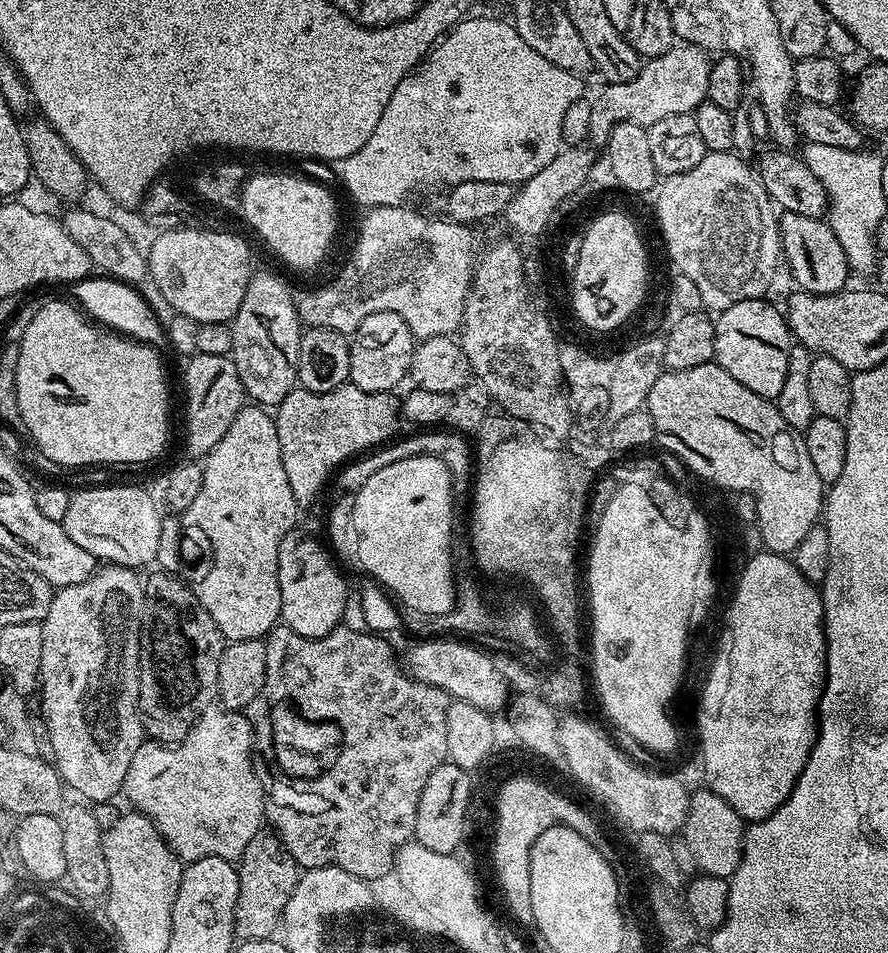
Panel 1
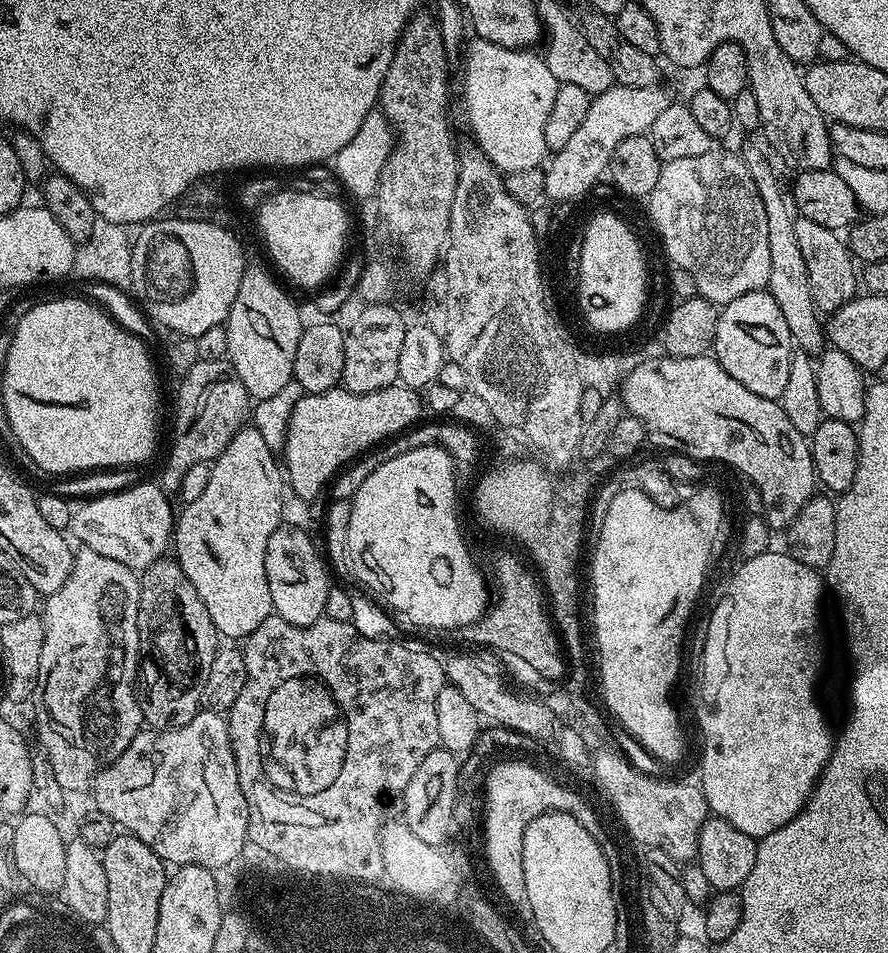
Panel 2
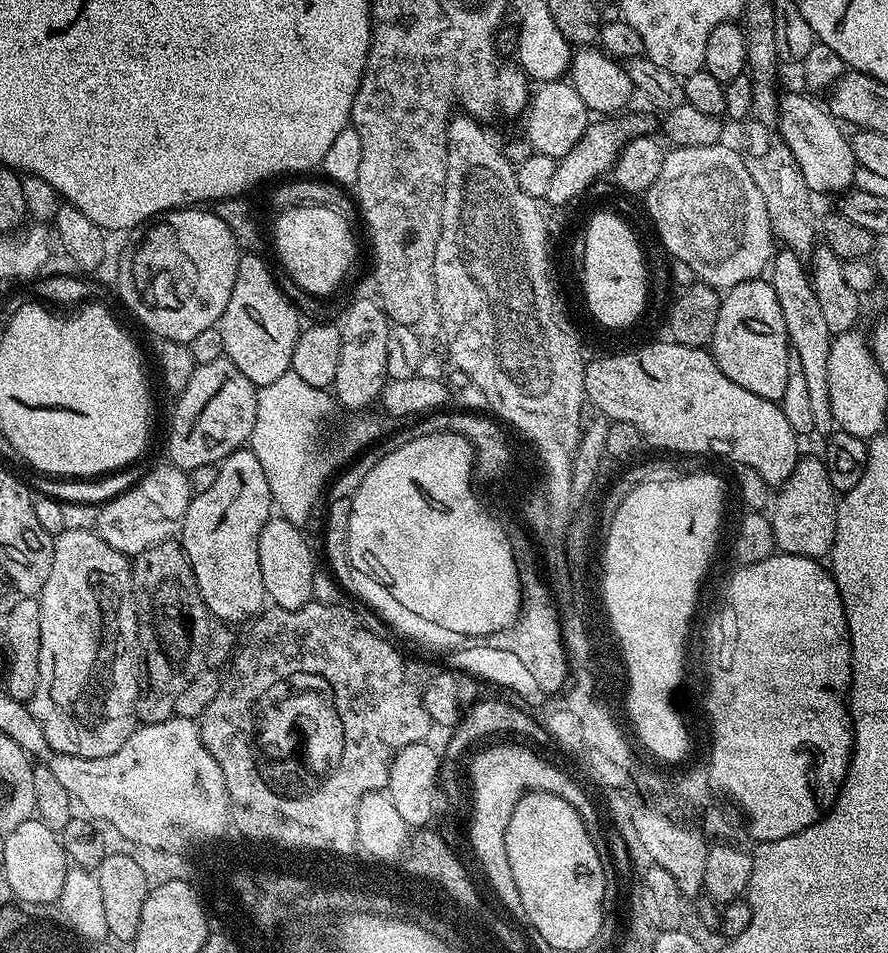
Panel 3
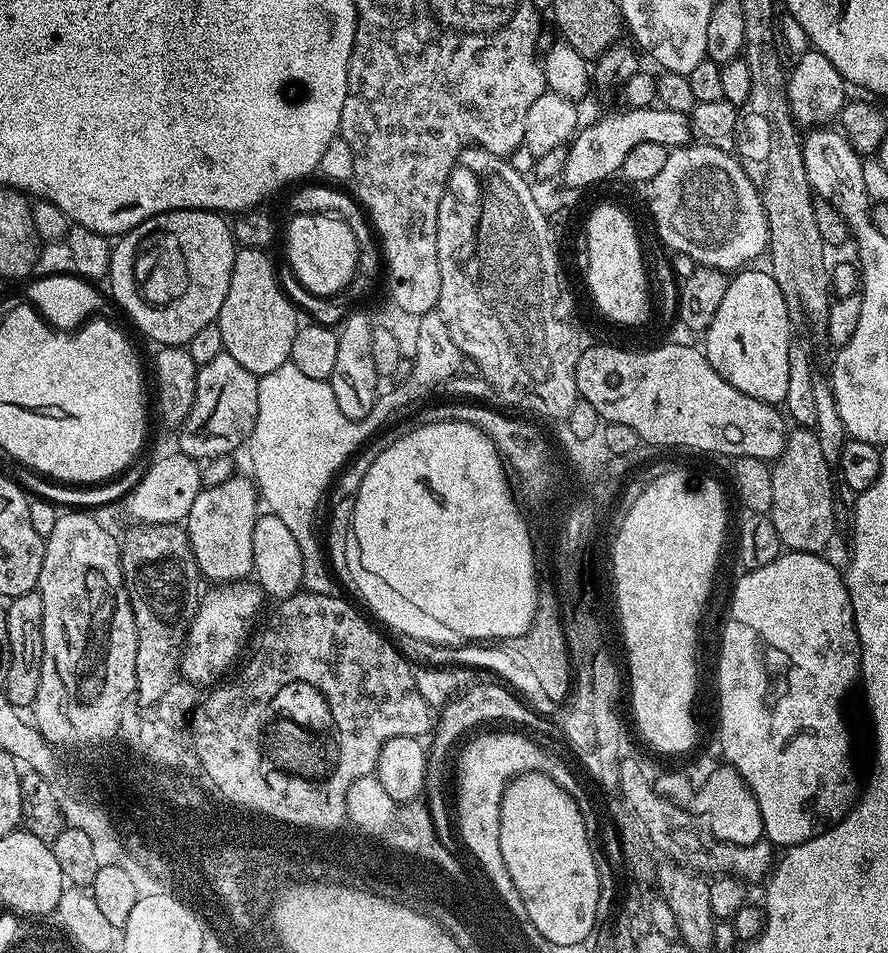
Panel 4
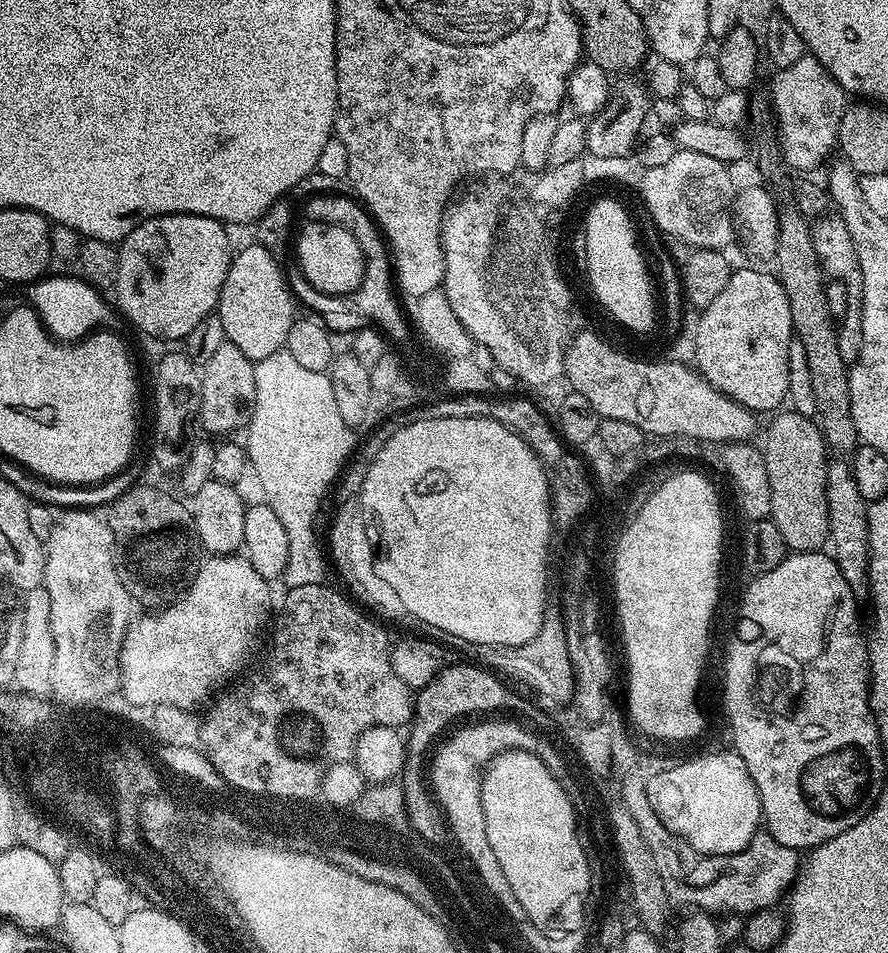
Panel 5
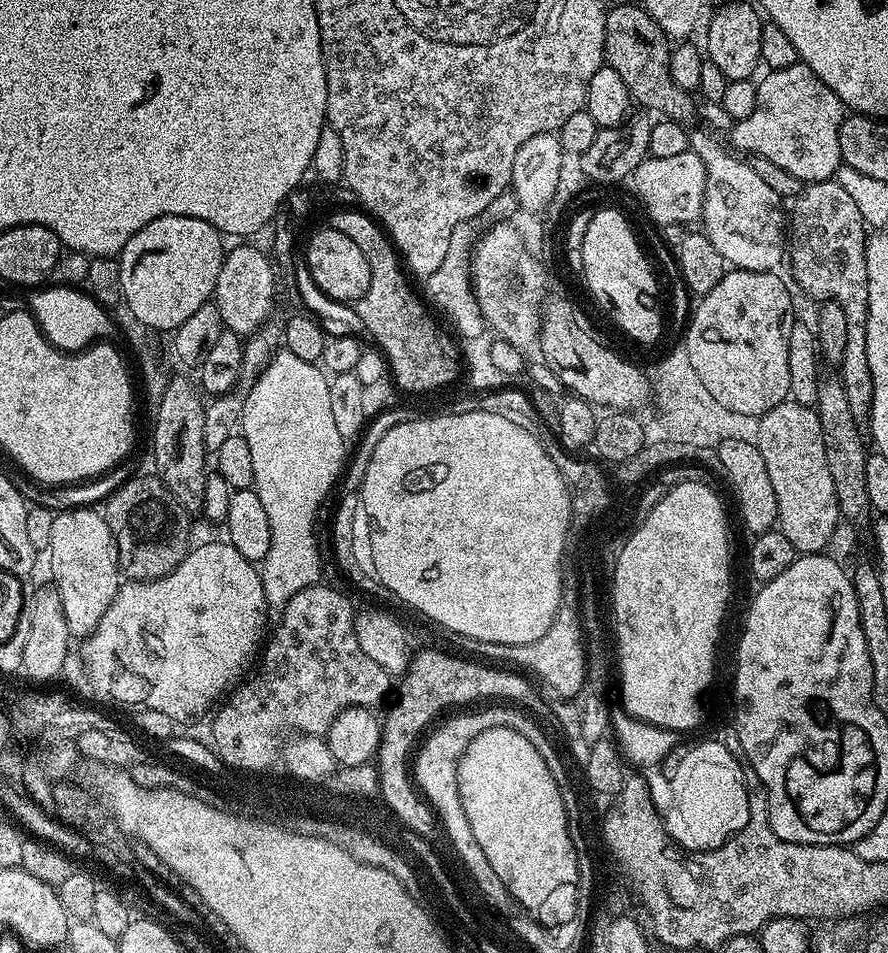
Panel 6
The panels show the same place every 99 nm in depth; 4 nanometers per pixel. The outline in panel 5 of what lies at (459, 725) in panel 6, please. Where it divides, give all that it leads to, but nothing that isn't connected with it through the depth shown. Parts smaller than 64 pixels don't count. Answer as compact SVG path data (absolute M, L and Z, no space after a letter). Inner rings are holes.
M483 719L479 722L465 724L468 725L465 728L457 727L435 749L430 760L430 787L438 792L444 806L449 810L449 815L452 816L452 825L448 827L451 839L459 837L468 852L472 853L477 868L483 873L488 887L492 888L493 892L505 894L508 899L512 900L514 890L508 889L506 874L502 874L502 866L498 863L498 857L494 855L494 850L490 847L490 838L486 836L486 814L482 810L482 798L480 797L482 770L487 768L488 755L492 755L496 748L508 747L512 744L540 752L548 764L552 768L556 768L556 772L564 772L564 768L560 768L560 760L556 760L556 752L552 752L552 748L548 748L547 744L540 743L540 740L536 740L534 736L521 731L520 728L513 727L512 724L488 725Z

